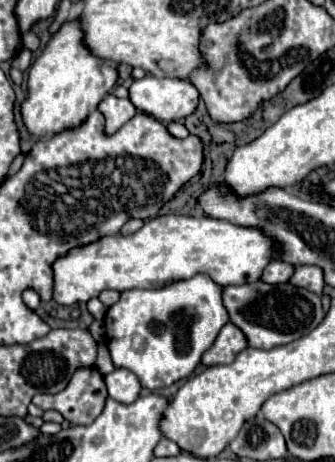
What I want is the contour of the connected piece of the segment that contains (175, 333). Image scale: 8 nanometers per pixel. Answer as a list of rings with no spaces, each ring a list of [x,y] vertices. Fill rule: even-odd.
[[[198,273],[190,279],[174,281],[162,289],[124,291],[118,303],[114,303],[104,315],[106,345],[108,345],[114,367],[130,369],[140,379],[142,387],[148,387],[148,389],[170,387],[172,383],[186,379],[190,373],[194,373],[194,369],[200,365],[204,351],[212,347],[218,331],[226,323],[228,323],[228,313],[222,303],[222,287],[214,283],[210,277],[206,277],[206,273]],[[182,343],[186,345],[186,351],[178,351],[178,345]]]

